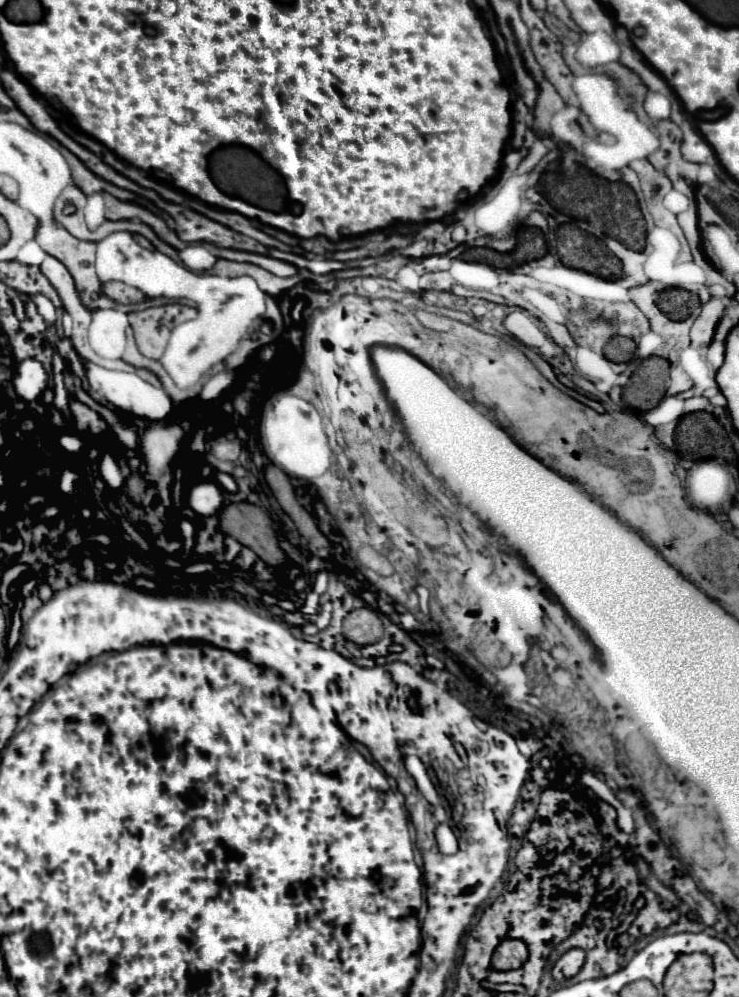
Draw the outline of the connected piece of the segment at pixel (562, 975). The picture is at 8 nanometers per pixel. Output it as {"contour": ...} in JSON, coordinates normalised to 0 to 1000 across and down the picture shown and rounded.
{"contour":[[[770,952],[751,966],[751,970],[748,970],[748,982],[751,984],[773,982],[775,978],[781,978],[781,974],[786,974],[789,966],[792,966],[792,956],[786,952]]]}

